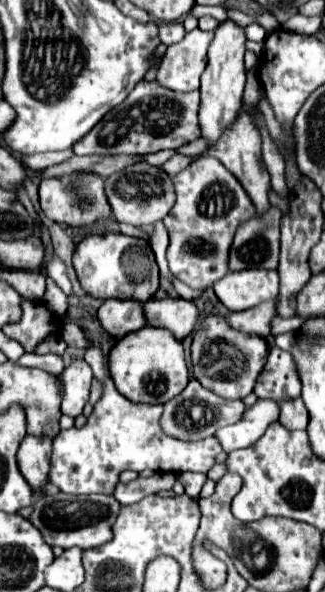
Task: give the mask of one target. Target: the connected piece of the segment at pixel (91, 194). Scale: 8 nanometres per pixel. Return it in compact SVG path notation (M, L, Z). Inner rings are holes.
M77 173L61 179L43 179L39 185L39 199L41 209L49 219L69 227L87 227L93 225L99 217L107 219L111 215L109 203L105 201L103 179L89 173Z

